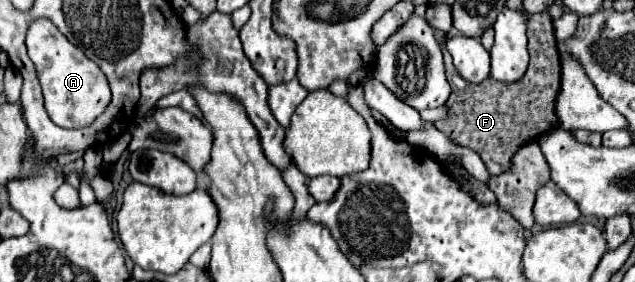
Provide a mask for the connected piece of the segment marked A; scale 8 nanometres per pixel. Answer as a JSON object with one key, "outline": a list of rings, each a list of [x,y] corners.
{"outline":[[[50,20],[32,22],[25,43],[38,78],[44,80],[44,104],[50,120],[62,128],[90,126],[110,104],[110,86],[98,64],[90,62],[82,50],[70,44]]]}

